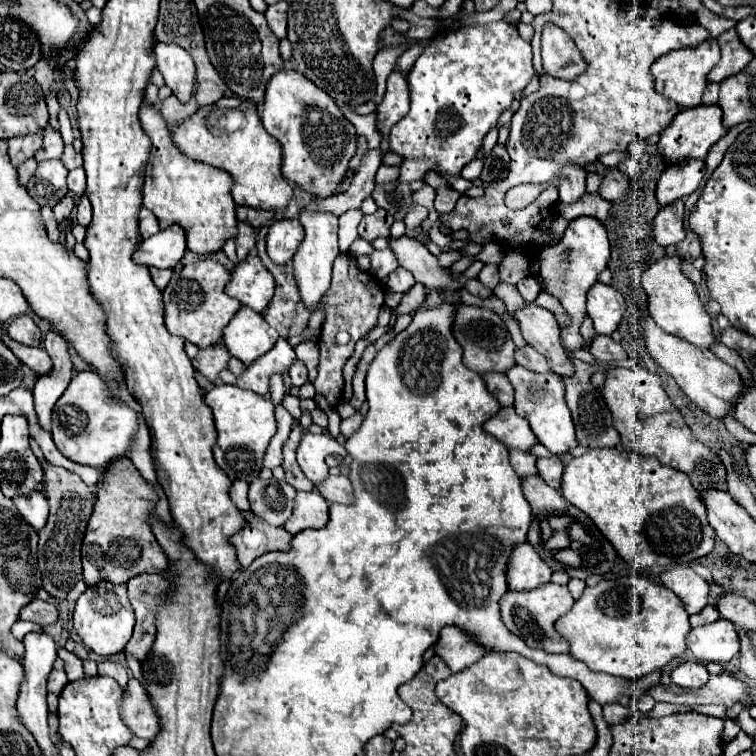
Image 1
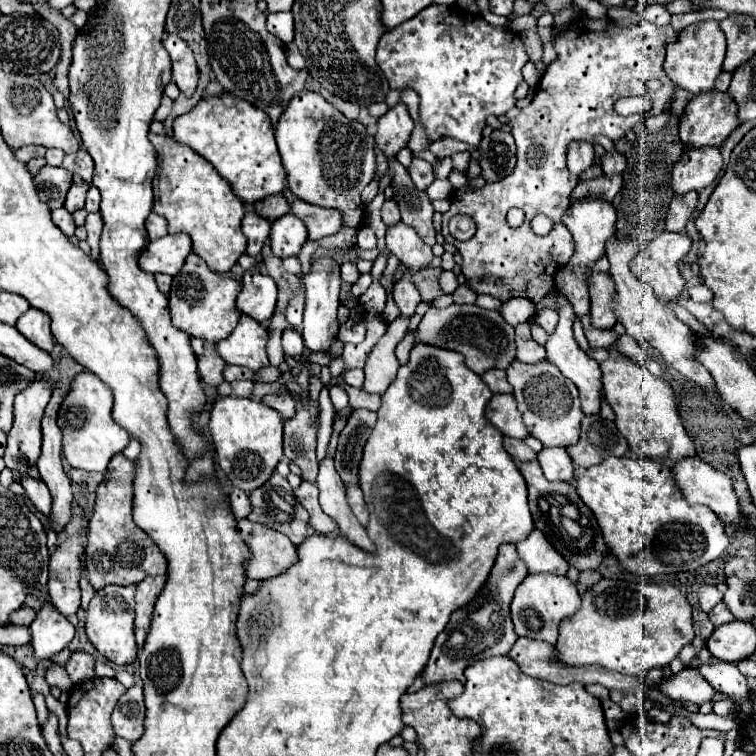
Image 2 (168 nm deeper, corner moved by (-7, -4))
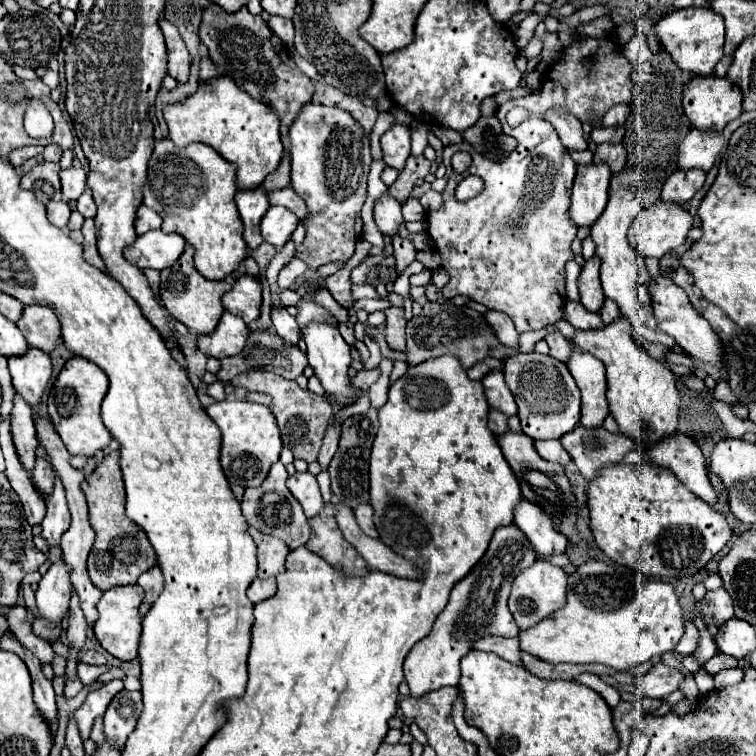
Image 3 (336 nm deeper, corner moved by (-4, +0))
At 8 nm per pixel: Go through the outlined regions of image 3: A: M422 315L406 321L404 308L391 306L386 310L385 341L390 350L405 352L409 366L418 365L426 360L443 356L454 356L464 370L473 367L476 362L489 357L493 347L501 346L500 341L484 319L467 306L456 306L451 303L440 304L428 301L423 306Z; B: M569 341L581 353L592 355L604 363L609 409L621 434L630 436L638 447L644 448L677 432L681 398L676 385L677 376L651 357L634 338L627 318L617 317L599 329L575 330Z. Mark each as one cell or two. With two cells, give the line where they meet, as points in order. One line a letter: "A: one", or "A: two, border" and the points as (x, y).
A: two, border (407, 321), (404, 328), (406, 337), (405, 351)
B: one

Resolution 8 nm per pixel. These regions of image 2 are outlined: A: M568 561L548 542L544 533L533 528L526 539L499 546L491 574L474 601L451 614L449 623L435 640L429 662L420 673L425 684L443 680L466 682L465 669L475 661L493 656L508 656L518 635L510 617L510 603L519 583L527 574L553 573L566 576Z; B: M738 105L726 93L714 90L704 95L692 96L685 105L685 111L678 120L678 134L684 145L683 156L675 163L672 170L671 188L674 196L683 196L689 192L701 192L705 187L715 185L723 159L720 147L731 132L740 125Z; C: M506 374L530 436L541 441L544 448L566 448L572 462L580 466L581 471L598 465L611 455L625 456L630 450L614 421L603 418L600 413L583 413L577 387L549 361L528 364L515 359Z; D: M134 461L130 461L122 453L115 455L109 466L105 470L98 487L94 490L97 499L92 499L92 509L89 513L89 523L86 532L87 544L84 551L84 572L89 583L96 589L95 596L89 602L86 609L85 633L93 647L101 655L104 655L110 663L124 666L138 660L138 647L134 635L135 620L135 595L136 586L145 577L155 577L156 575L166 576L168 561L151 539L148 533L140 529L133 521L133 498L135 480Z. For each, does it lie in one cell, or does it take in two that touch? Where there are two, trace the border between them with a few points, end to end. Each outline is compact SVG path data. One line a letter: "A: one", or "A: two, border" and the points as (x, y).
A: two, border (516, 544), (515, 551), (528, 573)
B: two, border (719, 148), (702, 148), (685, 149)
C: two, border (586, 414), (579, 424), (578, 440), (575, 444), (571, 444), (566, 448)
D: two, border (135, 586), (109, 583), (96, 590)

